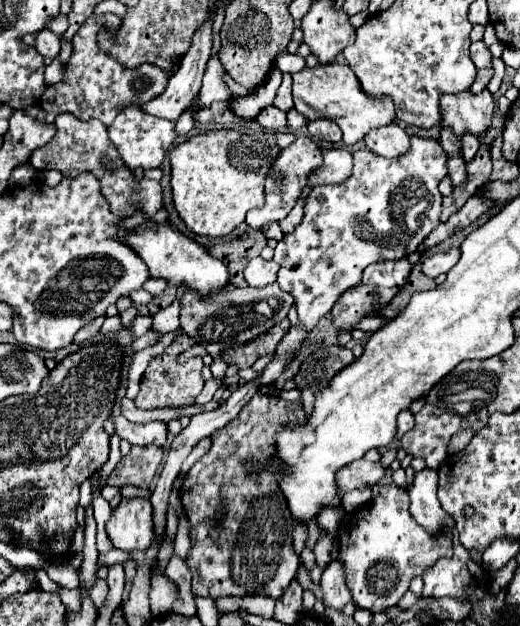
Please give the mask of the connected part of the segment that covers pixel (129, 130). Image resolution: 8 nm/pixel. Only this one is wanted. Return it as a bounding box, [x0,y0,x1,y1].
[108,104,178,170]

